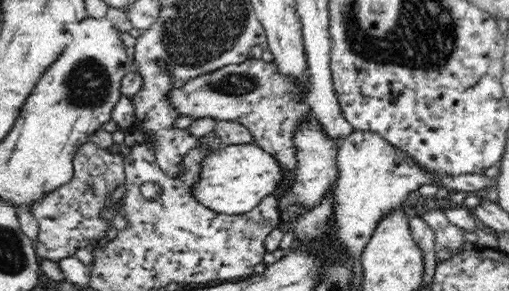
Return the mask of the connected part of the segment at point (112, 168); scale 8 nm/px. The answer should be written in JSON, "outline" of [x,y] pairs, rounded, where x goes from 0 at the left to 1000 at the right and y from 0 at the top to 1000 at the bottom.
{"outline":[[[173,481],[145,529],[145,605],[138,625],[90,660],[83,680],[67,687],[59,729],[77,770],[77,794],[67,825],[75,887],[114,900],[149,866],[149,852],[173,838],[200,835],[208,825],[212,770],[196,753],[196,722],[204,711],[218,725],[228,677],[220,667],[228,639],[244,632],[246,570],[240,526],[216,526],[212,512],[191,505]]]}

